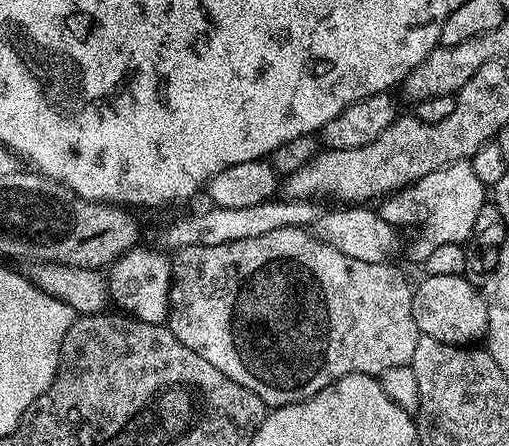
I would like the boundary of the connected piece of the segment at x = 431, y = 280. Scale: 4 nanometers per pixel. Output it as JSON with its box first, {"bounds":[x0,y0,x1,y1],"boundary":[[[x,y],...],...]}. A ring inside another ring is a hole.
{"bounds":[411,275,489,346],"boundary":[[[433,275],[424,277],[422,281],[420,286],[417,286],[413,291],[411,306],[411,312],[420,335],[458,346],[470,345],[486,335],[489,324],[486,302],[482,291],[476,285],[470,283],[464,276],[457,275]]]}

